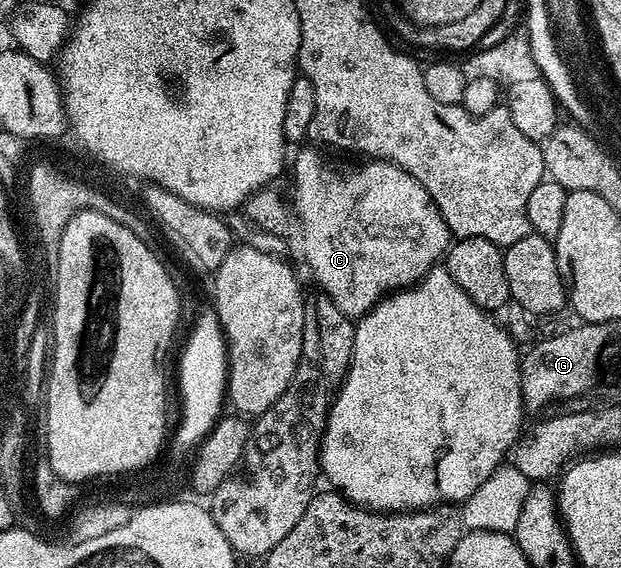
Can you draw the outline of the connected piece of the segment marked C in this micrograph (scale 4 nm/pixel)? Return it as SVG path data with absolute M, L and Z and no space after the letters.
M303 150L295 158L295 202L293 198L293 214L297 219L297 234L303 237L303 258L307 261L307 266L311 269L311 274L315 277L315 282L320 291L326 297L331 298L345 316L353 320L358 320L364 314L369 313L386 295L394 294L396 290L405 290L409 286L422 282L423 277L427 275L432 268L446 255L452 241L453 235L451 229L445 224L437 204L425 192L425 188L409 172L405 172L400 166L394 166L391 162L381 162L378 160L363 160L360 166L334 166L327 158L322 158L318 154L320 151Z

